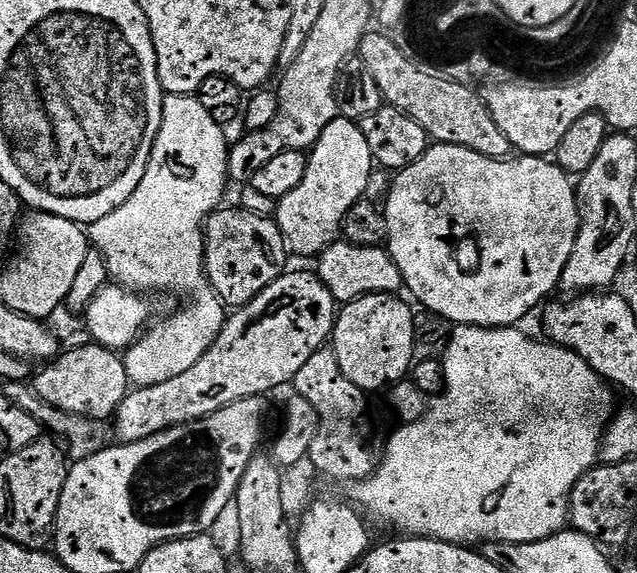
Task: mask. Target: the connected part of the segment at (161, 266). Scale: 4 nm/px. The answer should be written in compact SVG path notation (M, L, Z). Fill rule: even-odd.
M197 95L166 96L162 101L160 134L156 134L154 154L148 162L146 176L140 178L140 186L132 190L132 198L128 198L128 202L124 202L115 212L100 218L88 228L93 247L108 262L110 279L115 285L139 294L175 292L178 296L187 296L190 299L190 304L184 305L178 316L164 321L163 324L155 323L149 331L138 337L134 347L125 349L126 373L131 385L139 388L168 382L168 378L176 378L176 374L192 370L192 366L196 366L196 362L200 362L200 358L212 346L228 319L228 312L221 298L215 294L210 281L206 279L204 231L207 218L213 212L219 211L223 203L222 195L226 192L226 184L228 185L230 150L228 139L226 140L222 132L225 132L223 125L212 122L208 110L200 106Z

